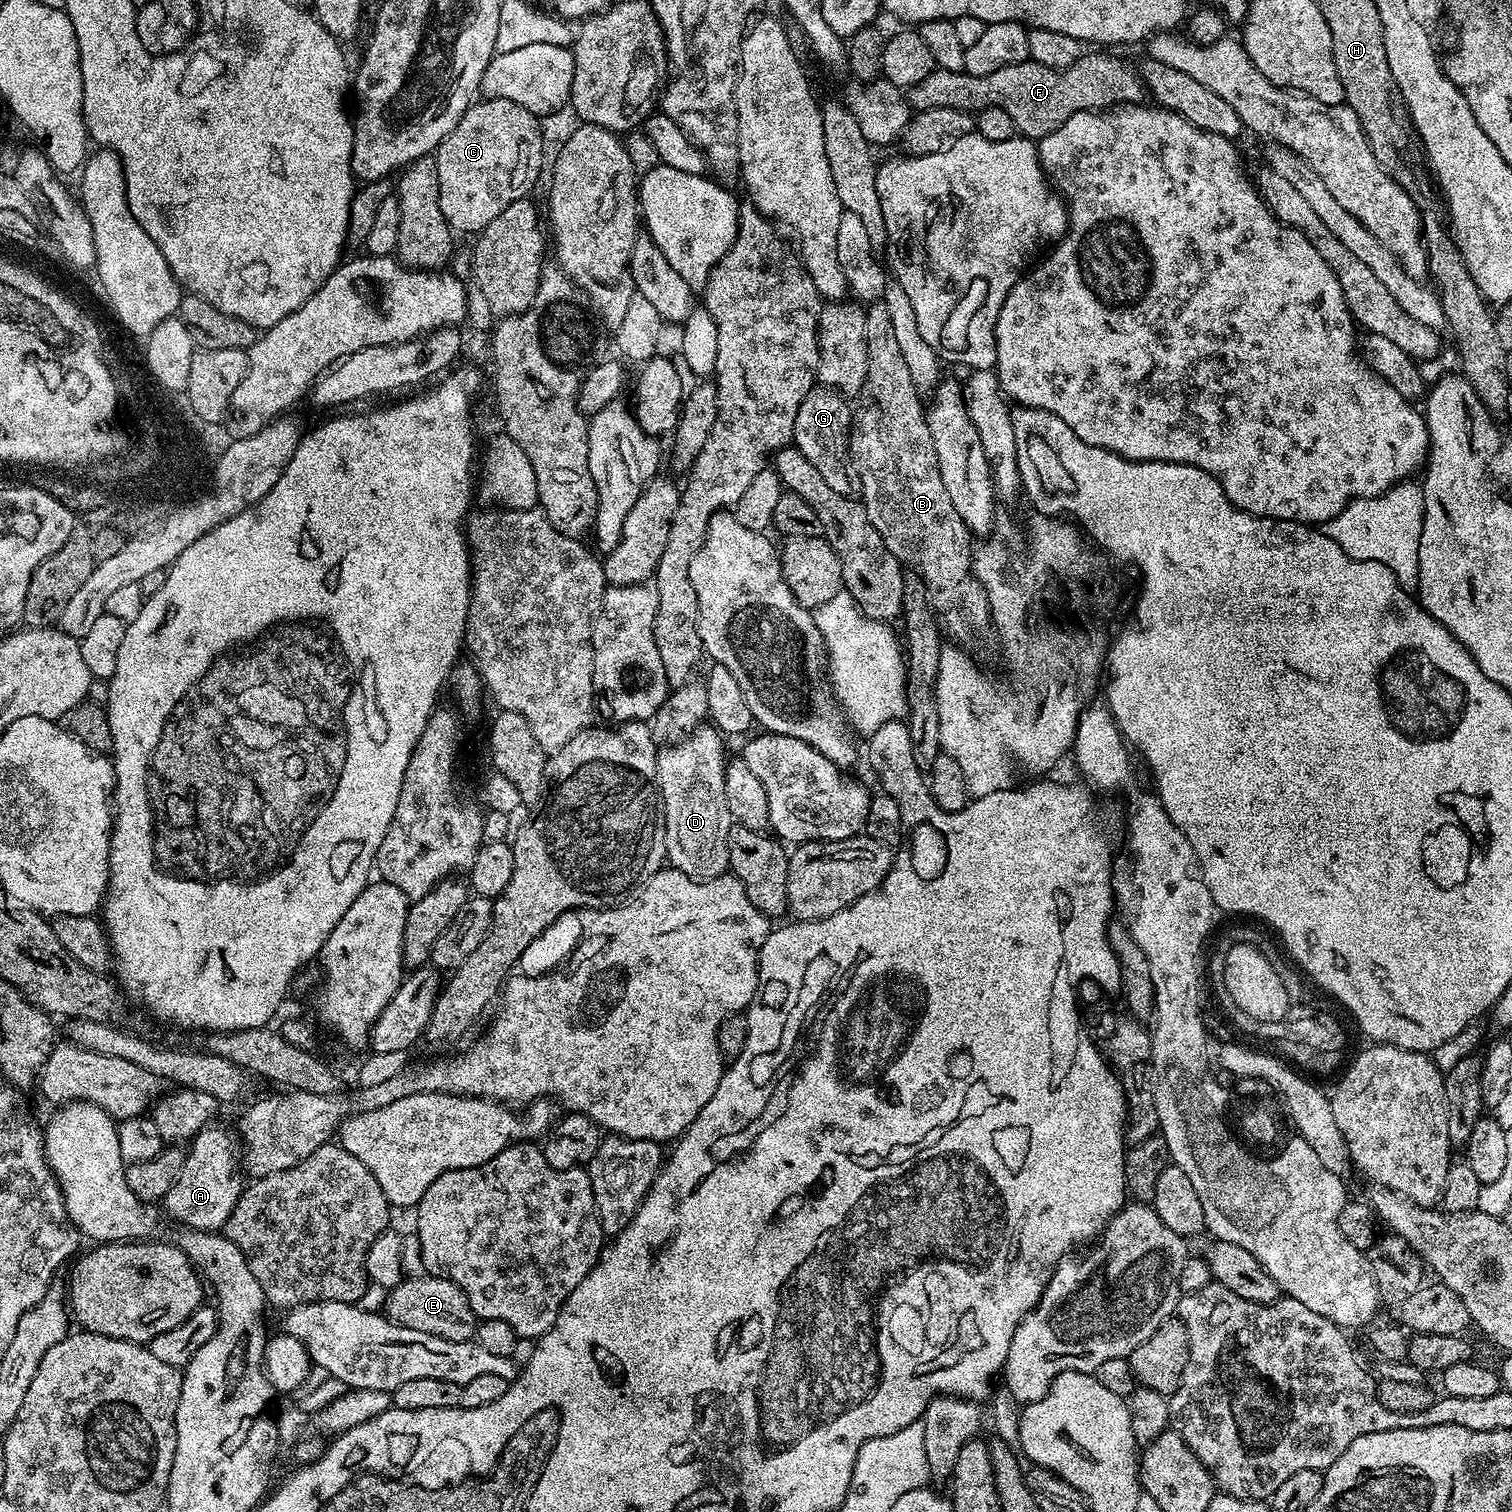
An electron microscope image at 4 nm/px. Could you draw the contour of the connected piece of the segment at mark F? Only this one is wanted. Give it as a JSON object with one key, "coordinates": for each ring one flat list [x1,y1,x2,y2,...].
{"coordinates":[[1104,50,1089,52,1064,69,1040,65,1031,59,1002,66,1002,70,994,70,994,74,977,76,966,71,951,72,935,67,926,78,922,78,922,82,907,89,906,95,916,112,949,107,975,114,987,108,1001,108,1010,114,1019,135,1039,142,1046,134,1054,134,1054,130,1074,114,1138,104,1145,99,1144,81,1133,65,1131,68,1126,61,1107,56]]}

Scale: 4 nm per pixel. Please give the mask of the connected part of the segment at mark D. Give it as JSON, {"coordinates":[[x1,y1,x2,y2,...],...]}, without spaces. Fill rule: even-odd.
{"coordinates":[[699,726,683,740,669,743,656,753,656,782,660,786,664,826,664,855,671,867,686,874,691,880,713,880,729,871,726,838,734,821,730,806,726,806,724,743,726,740,719,728]]}

